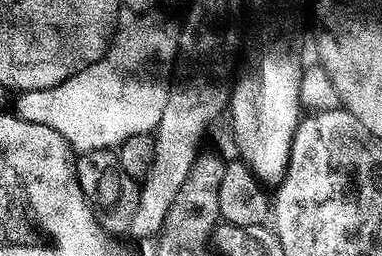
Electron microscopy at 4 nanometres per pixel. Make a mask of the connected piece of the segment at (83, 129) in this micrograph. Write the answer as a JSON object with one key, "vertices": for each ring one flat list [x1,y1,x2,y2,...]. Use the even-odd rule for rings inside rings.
{"vertices":[[130,19,134,21,123,20,117,26,116,32,110,38,110,44,106,46,106,54,96,63,92,63,88,67,84,67,84,71,80,71,76,75,72,75,68,79,64,79,64,83,60,83,56,87,48,87,47,89,27,89,19,92,16,97,16,105,18,101,18,109,16,108,16,116,24,119,28,123,40,123,40,127,52,127,52,131,56,131,56,135,63,137,71,150,78,153,87,153,93,149,114,149,119,145,123,145,128,139,132,139,132,135,144,135,145,133,153,134,160,123,160,115,164,115,164,103,168,103,168,95,170,94,170,83,172,80,172,70,176,64,176,41,173,36,171,38,162,29,149,29,146,25,141,25,141,20]]}

